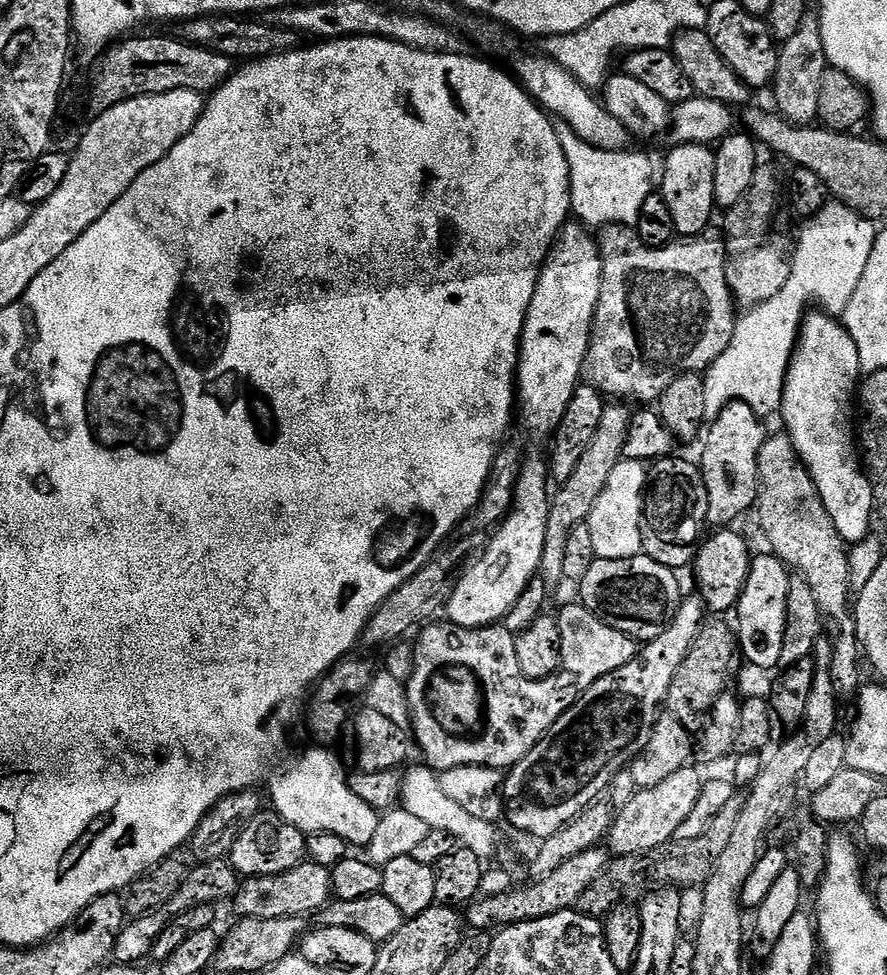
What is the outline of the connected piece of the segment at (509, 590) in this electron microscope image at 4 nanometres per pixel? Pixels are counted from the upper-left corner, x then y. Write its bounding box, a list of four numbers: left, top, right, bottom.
[446,458,550,628]

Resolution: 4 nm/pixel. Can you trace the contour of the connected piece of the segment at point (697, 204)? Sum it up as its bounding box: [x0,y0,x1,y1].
[662,144,716,238]

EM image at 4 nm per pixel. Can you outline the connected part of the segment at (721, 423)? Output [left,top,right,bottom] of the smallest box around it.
[698,401,766,526]

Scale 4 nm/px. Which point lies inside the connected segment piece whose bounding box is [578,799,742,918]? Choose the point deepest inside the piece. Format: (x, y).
(688, 864)

